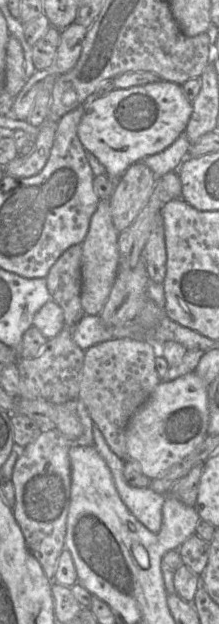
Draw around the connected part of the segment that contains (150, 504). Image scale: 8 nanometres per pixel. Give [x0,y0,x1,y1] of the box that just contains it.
[92,426,166,533]

